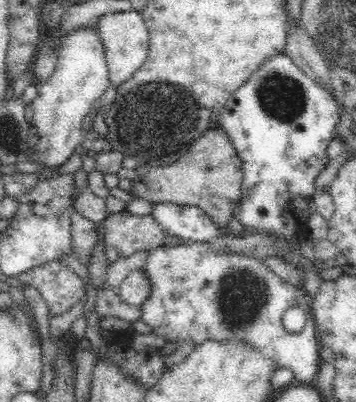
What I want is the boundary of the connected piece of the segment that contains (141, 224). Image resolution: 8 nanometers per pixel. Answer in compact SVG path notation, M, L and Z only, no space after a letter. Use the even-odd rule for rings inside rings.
M126 209L108 214L104 225L104 252L108 266L121 257L129 257L137 251L151 250L163 244L166 233L151 214L138 216Z

